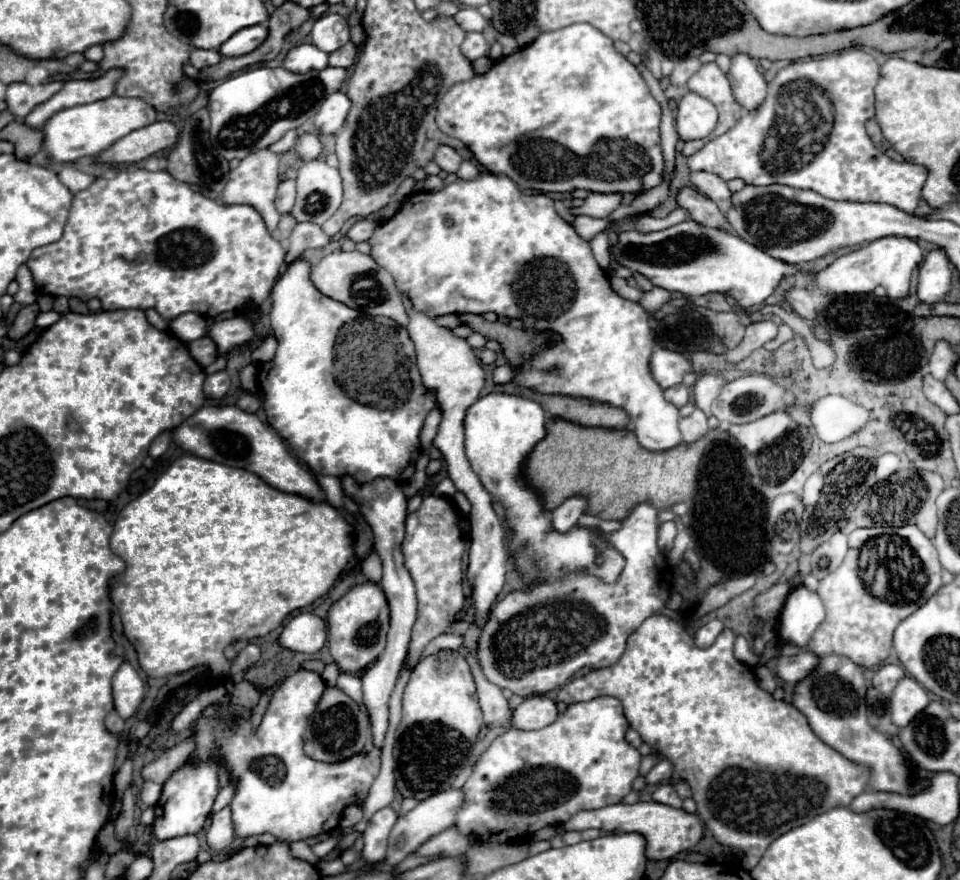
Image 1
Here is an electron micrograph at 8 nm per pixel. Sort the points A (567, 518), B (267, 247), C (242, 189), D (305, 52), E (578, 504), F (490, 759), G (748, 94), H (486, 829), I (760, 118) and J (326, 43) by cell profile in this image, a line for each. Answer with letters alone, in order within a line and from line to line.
A E
B
C
D
F H
G
I
J

